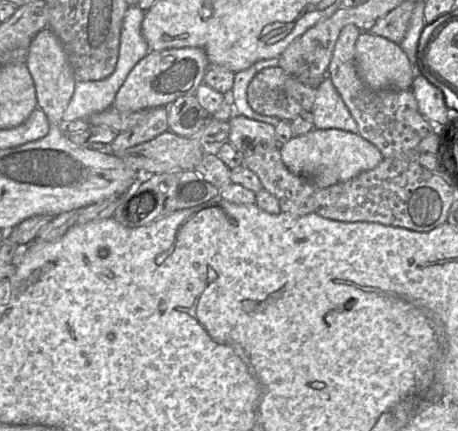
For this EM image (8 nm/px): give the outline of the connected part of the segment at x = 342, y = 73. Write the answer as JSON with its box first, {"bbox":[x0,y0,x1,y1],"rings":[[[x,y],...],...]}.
{"bbox":[327,24,433,162],"rings":[[[353,24],[342,28],[334,46],[327,75],[358,126],[358,134],[379,149],[384,158],[415,162],[415,150],[427,135],[433,132],[433,125],[418,109],[411,89],[372,90],[358,75],[355,63],[355,44],[361,31]]]}

